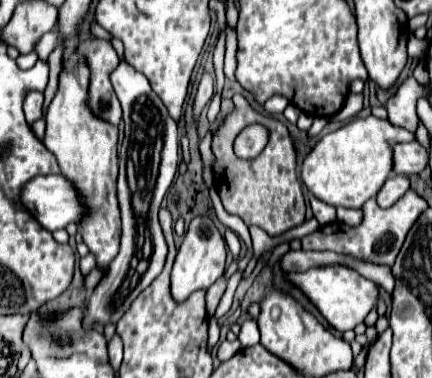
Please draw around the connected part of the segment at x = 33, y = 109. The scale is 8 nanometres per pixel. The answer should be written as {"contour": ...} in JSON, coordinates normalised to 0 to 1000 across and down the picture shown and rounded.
{"contour":[[[67,241],[63,257],[58,257],[58,272],[53,272],[53,294],[58,294],[58,315],[67,331],[76,331],[86,315],[95,315],[100,304],[97,294],[100,246],[90,241]]]}

